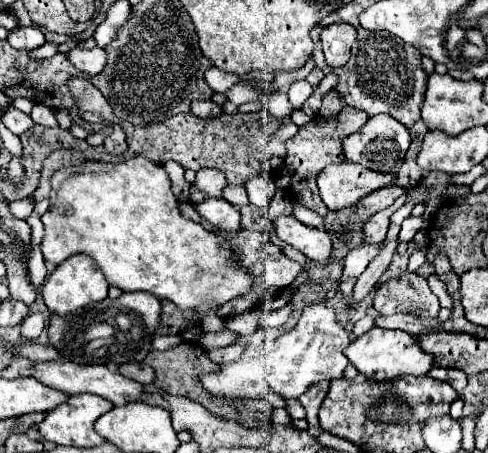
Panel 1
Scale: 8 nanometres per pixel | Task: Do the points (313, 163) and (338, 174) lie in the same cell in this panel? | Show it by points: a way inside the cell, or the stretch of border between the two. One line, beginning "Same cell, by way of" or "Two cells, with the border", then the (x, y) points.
Two cells, with the border (328, 210), (320, 198), (319, 190), (316, 186), (316, 176), (325, 167), (342, 163), (346, 160)

